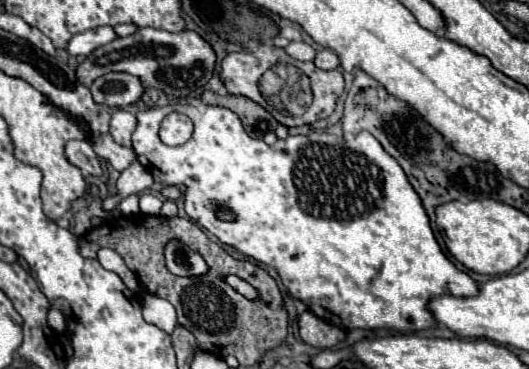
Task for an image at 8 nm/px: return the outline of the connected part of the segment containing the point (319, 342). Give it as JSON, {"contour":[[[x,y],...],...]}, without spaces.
{"contour":[[[305,311],[299,315],[297,327],[299,327],[301,339],[311,347],[333,347],[345,337],[345,331],[315,317],[311,311]]]}

